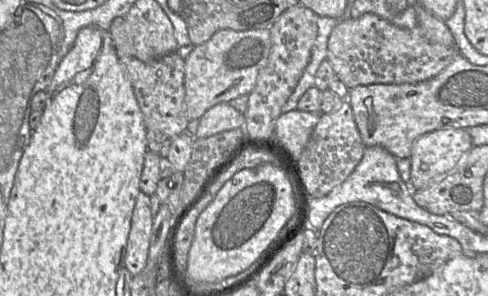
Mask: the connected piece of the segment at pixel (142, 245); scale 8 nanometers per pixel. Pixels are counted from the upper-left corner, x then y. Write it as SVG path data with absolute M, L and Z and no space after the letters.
M140 191L131 219L124 267L132 274L141 273L147 263L153 226L150 197Z

